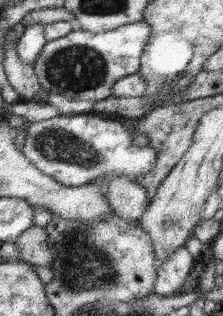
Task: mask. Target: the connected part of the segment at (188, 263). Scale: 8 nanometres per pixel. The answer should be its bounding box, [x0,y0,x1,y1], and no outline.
[154,246,193,297]

